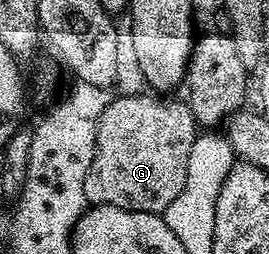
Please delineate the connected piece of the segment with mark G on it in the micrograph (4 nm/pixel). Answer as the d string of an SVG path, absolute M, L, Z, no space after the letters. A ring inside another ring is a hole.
M156 94L150 96L117 96L115 95L110 101L110 105L104 110L104 114L100 114L100 120L96 126L96 146L92 154L92 166L88 170L88 174L84 178L84 198L87 205L107 204L108 206L116 206L124 210L132 210L133 212L156 212L165 213L168 206L172 206L176 194L180 194L180 190L184 190L184 178L188 178L188 154L192 151L192 142L200 135L199 125L194 122L194 115L190 109L189 103L178 100L170 100L174 98L161 98Z

